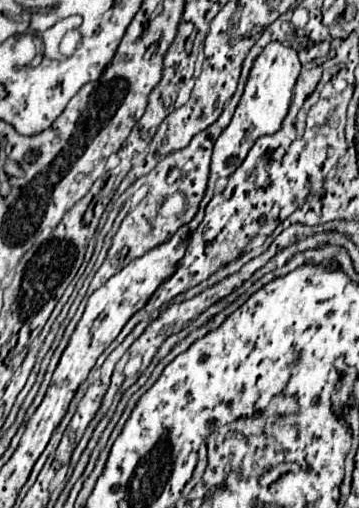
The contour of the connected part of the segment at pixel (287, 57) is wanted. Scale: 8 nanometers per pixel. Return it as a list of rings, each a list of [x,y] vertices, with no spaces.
[[[271,42],[265,46],[265,50],[257,56],[249,80],[245,84],[245,92],[237,104],[237,110],[233,114],[231,124],[223,130],[223,134],[217,138],[213,146],[213,160],[211,160],[211,176],[209,178],[221,178],[231,176],[237,166],[245,160],[247,152],[255,144],[255,140],[263,134],[273,134],[281,128],[281,122],[287,114],[293,86],[297,82],[301,70],[301,62],[297,58],[297,52],[291,46],[285,46],[283,42]]]

